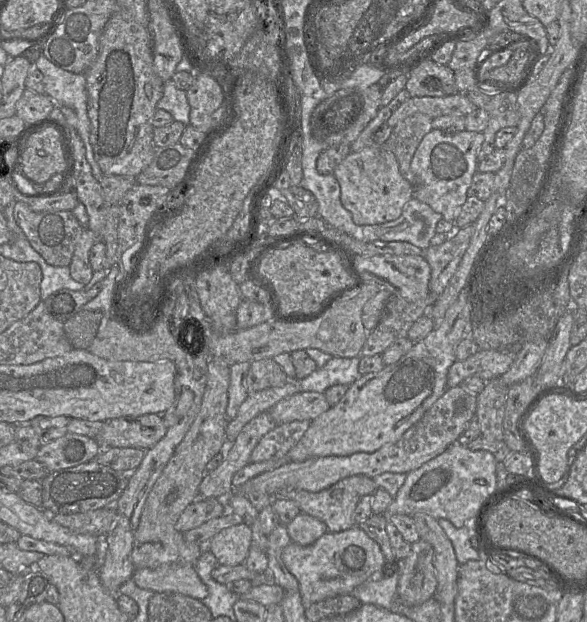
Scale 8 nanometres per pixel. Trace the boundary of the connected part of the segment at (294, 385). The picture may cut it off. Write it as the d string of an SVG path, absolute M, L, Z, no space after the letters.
M289 379L288 382L280 387L264 389L247 396L239 407L234 419L229 420L226 425L226 445L232 443L242 428L254 417L262 412L269 411L281 400L301 392L300 380Z

